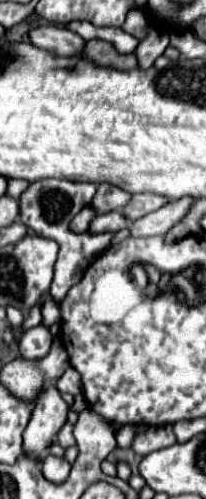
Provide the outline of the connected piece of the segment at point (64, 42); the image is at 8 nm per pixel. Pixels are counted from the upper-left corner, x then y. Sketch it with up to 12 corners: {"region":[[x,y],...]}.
{"region":[[51,25],[31,27],[33,45],[57,53],[79,53],[85,43],[75,31]]}

